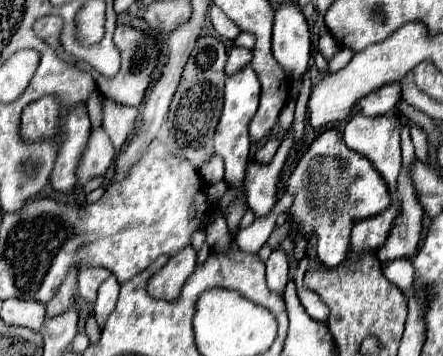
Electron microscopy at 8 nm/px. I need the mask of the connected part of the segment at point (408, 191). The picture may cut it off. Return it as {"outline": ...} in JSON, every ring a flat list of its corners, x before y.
{"outline":[[407,124,401,126,401,150,402,150,402,172,398,178,398,190,396,196,402,204,400,214,394,222,394,228,390,232,390,238,386,244,376,252,376,258,380,264,396,258,406,258,416,254,416,246,420,240,420,230,422,230,422,206,414,194,412,182,408,178,408,166,415,160,414,148,409,134,410,127]]}

